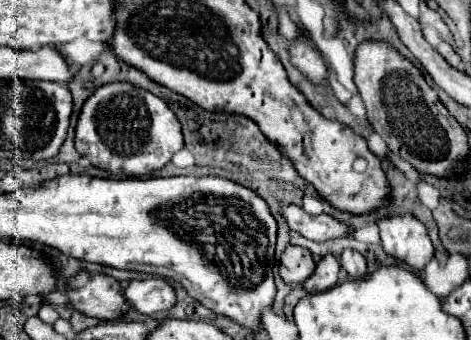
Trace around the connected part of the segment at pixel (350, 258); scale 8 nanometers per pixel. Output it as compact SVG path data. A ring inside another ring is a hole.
M343 250L341 266L351 278L363 278L367 274L367 262L357 250Z

